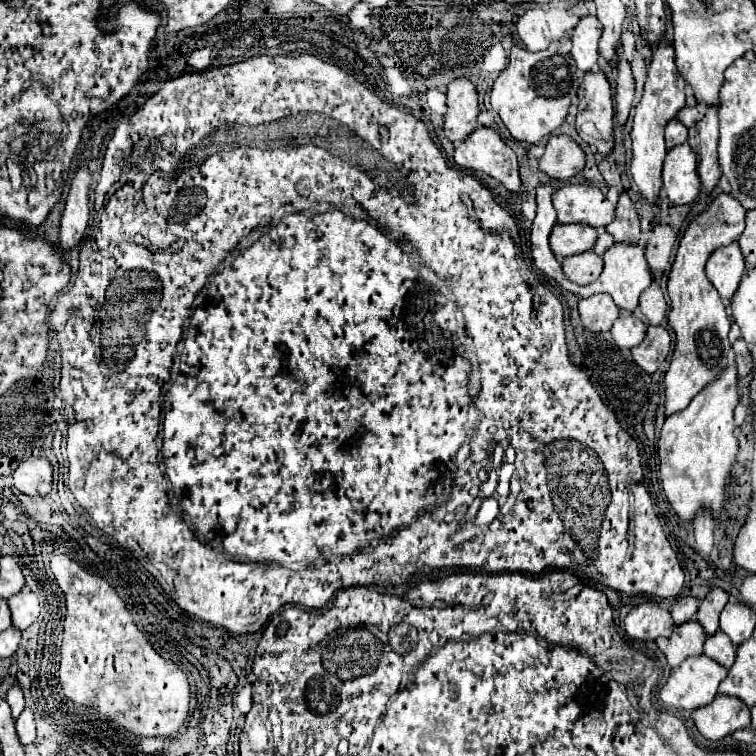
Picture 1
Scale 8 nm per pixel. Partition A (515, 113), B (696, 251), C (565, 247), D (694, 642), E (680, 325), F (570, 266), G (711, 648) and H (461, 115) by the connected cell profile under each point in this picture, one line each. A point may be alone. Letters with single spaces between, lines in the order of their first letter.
A
B E
C
D
F
G
H

